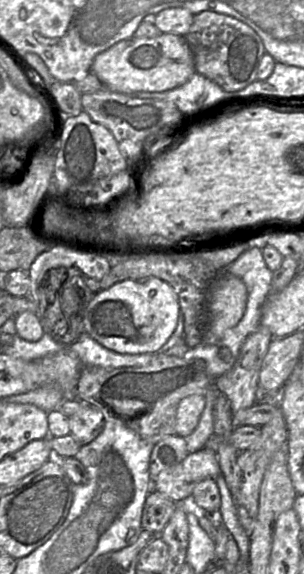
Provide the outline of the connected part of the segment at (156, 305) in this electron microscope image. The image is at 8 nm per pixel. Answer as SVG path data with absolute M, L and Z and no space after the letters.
M157 277L127 279L94 295L83 314L84 333L105 348L121 354L157 353L175 331L180 319L178 296Z

